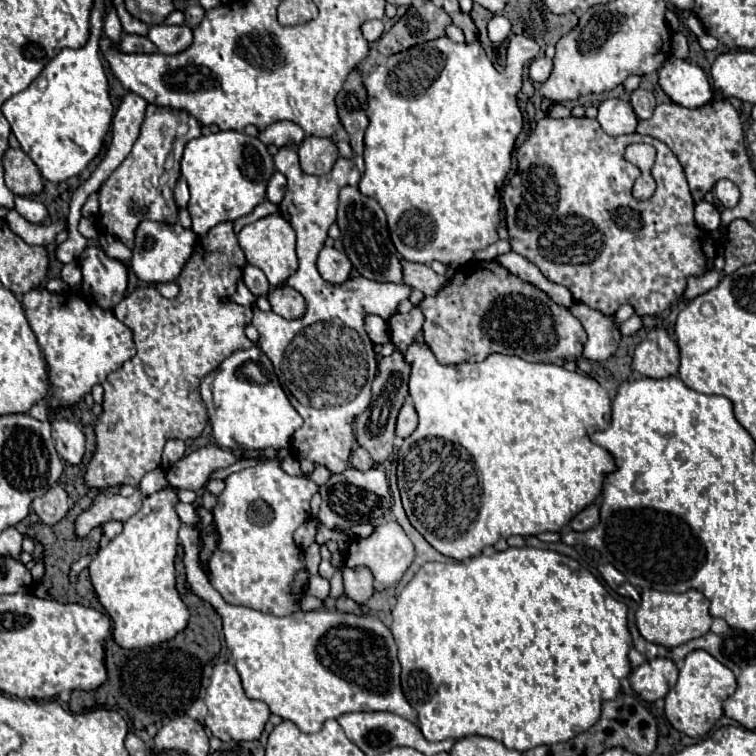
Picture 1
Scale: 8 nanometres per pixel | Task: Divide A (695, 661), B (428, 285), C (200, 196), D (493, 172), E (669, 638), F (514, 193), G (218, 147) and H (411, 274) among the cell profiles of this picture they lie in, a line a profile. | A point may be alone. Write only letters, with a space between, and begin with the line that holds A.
A
B H
C G
D
E
F

